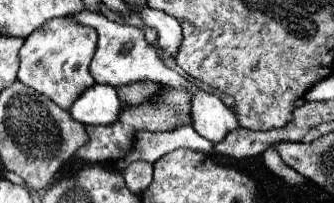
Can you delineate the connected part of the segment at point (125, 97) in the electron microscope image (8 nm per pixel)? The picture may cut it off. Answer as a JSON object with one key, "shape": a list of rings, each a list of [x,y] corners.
{"shape":[[[155,82],[151,84],[127,84],[127,86],[119,86],[117,88],[117,94],[119,94],[119,100],[121,104],[127,104],[127,106],[137,106],[141,104],[143,100],[155,96],[159,90],[159,86]]]}

